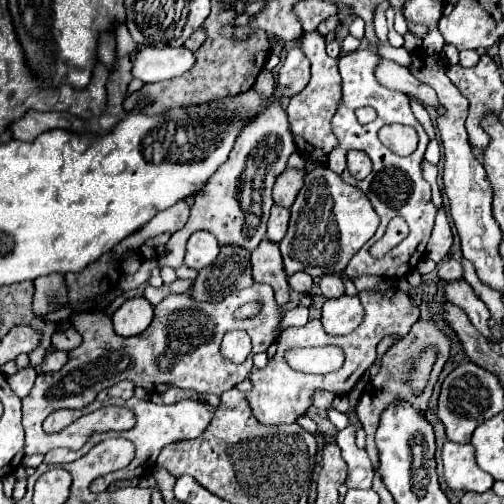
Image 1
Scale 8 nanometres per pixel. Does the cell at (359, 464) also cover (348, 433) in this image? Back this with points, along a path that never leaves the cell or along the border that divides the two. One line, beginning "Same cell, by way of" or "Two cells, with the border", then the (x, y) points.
Same cell, by way of (349, 449)

